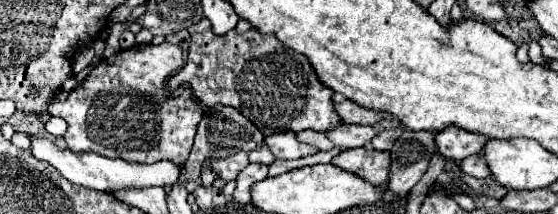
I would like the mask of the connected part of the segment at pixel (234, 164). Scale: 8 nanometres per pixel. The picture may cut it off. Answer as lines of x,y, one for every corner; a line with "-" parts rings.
240,151
240,153
232,155
232,157
224,159
224,161
206,161
206,165
208,165
208,163
212,165
214,171
218,171
218,175
220,175
222,179
232,181
232,179
236,179
236,175
248,165
248,155

